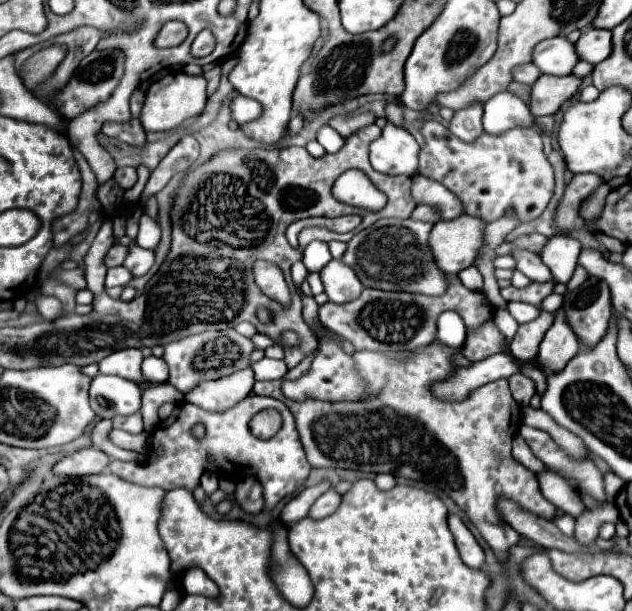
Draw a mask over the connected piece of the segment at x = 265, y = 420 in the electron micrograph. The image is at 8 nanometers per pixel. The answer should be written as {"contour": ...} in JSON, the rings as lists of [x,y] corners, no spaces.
{"contour":[[[263,410],[251,420],[249,428],[251,428],[253,436],[257,436],[261,440],[269,440],[281,428],[281,414],[277,410]]]}

